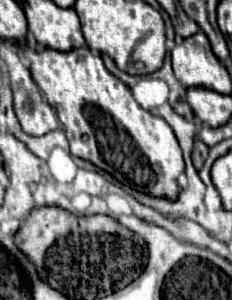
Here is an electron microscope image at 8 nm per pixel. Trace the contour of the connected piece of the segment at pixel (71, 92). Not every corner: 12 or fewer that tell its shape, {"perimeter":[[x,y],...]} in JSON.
{"perimeter":[[88,46],[38,54],[72,156],[172,202],[184,158],[164,118]]}

